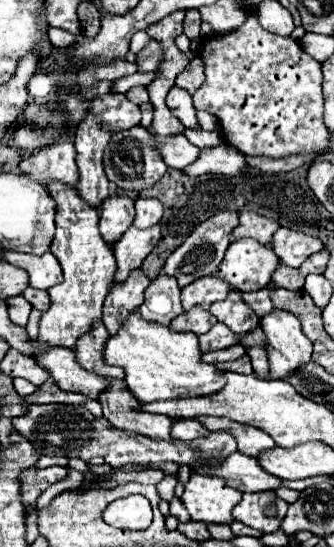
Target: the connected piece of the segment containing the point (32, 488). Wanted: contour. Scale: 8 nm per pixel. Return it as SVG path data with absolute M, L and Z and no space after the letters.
M30 466L20 474L20 494L22 494L22 504L30 506L36 502L36 498L46 490L50 484L66 478L68 470L62 466L48 466L48 468L36 468Z

